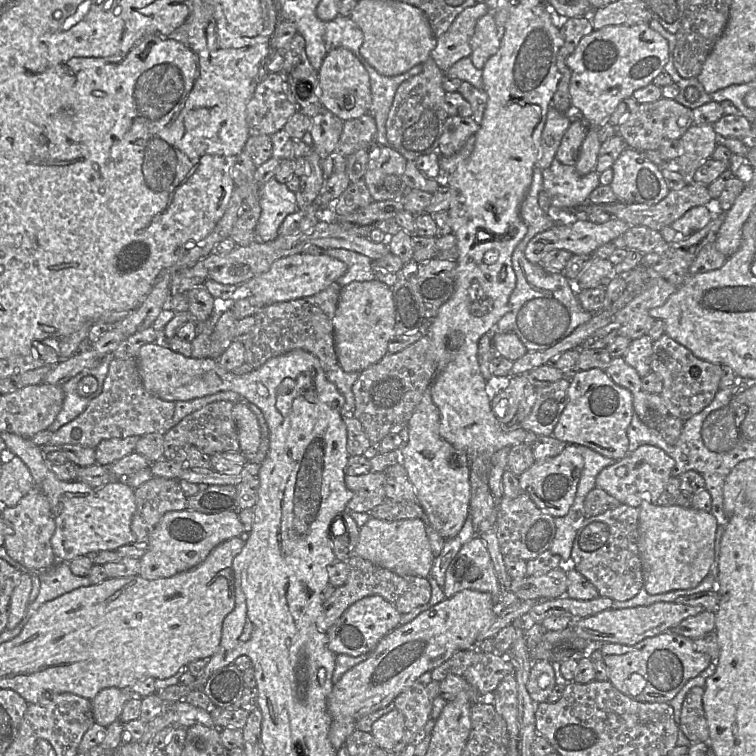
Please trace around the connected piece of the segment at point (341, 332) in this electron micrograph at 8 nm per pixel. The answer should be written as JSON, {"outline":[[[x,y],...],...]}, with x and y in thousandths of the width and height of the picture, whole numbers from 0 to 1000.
{"outline":[[[497,369],[467,372],[451,380],[440,421],[442,459],[447,483],[456,492],[474,492],[503,478],[522,443],[517,381]]]}

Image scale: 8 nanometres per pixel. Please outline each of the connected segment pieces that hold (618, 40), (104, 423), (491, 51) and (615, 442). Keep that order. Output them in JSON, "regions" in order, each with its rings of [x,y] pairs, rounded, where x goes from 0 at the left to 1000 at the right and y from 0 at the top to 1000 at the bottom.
{"regions":[[[[858,32],[802,34],[796,38],[786,40],[779,46],[772,48],[759,69],[749,77],[749,85],[755,93],[754,128],[757,146],[763,144],[766,152],[779,165],[761,216],[762,226],[767,231],[775,231],[788,224],[795,193],[791,184],[791,169],[804,161],[806,155],[821,134],[836,128],[839,120],[862,110],[865,103],[878,94],[884,77],[885,63],[882,53],[864,40]]],[[[149,474],[144,481],[142,499],[138,503],[135,519],[123,526],[112,544],[83,562],[69,574],[65,587],[86,589],[101,587],[110,591],[126,593],[134,583],[147,579],[167,579],[171,577],[189,577],[196,573],[212,571],[217,574],[220,558],[228,554],[231,544],[231,532],[214,529],[198,521],[189,511],[180,474]]],[[[648,15],[634,24],[622,54],[624,63],[622,77],[626,86],[639,93],[644,79],[660,66],[661,58],[653,16]]],[[[792,487],[761,491],[755,496],[751,533],[731,577],[747,586],[775,590],[798,603],[821,608],[832,599],[829,569],[837,546],[835,519],[811,505],[802,491]]]]}

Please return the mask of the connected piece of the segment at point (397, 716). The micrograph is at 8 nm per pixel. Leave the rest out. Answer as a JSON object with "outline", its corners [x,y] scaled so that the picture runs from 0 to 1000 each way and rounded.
{"outline":[[[522,937],[493,956],[491,971],[503,989],[516,992],[532,980],[536,966],[536,948]]]}

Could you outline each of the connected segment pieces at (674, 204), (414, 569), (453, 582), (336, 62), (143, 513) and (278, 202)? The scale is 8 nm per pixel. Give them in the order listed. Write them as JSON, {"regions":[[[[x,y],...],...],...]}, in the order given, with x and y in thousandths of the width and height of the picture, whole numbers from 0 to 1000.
{"regions":[[[[910,239],[901,250],[886,251],[878,263],[865,271],[829,270],[819,266],[810,270],[775,269],[775,271],[761,278],[761,288],[776,290],[776,286],[783,282],[804,282],[808,287],[831,295],[833,300],[853,299],[868,306],[874,306],[876,302],[888,299],[892,292],[901,288],[910,278],[923,272],[934,272],[942,265],[943,263],[937,253],[937,246]]],[[[491,685],[476,697],[467,734],[530,762],[566,765],[575,739],[562,702],[562,687],[511,689]]],[[[631,708],[627,709],[624,713],[622,713],[610,724],[610,726],[607,728],[602,738],[593,749],[590,754],[587,775],[585,778],[590,791],[595,791],[603,784],[615,779],[624,779],[624,780],[644,783],[649,786],[655,798],[657,799],[657,812],[659,812],[659,802],[663,802],[663,775],[660,772],[644,722],[640,718],[640,716]]],[[[443,63],[430,74],[421,97],[421,126],[426,140],[452,160],[488,149],[491,115],[488,99],[475,78],[458,63]]],[[[202,631],[177,648],[180,661],[180,676],[173,690],[176,717],[157,724],[152,729],[161,737],[188,737],[196,728],[198,708],[212,689],[214,683],[222,676],[241,676],[247,673],[247,659],[239,647],[237,635],[221,634],[217,631]]],[[[362,234],[345,247],[343,253],[345,283],[339,300],[339,311],[343,319],[354,320],[368,313],[368,304],[374,291],[394,278],[390,257],[392,254],[384,253],[378,243],[368,241]]]]}

